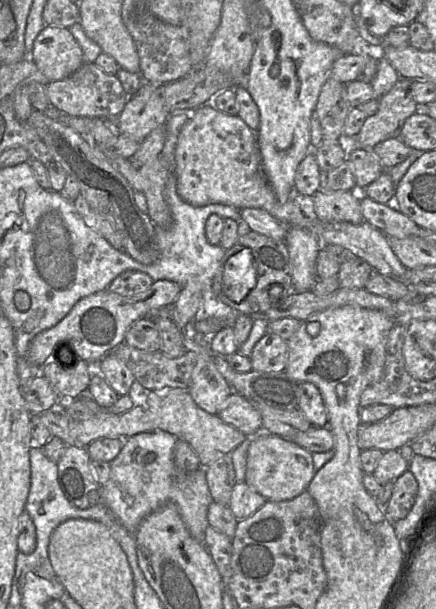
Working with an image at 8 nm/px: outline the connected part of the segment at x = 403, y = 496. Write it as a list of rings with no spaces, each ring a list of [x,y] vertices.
[[[408,469],[395,481],[392,497],[382,507],[390,523],[405,518],[412,509],[418,493],[418,481]]]

